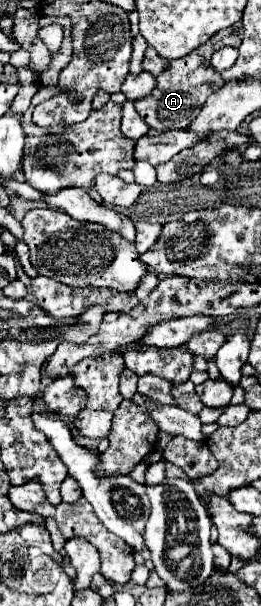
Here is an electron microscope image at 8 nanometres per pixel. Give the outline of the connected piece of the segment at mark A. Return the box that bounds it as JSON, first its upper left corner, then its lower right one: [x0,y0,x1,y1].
[136,22,242,130]

